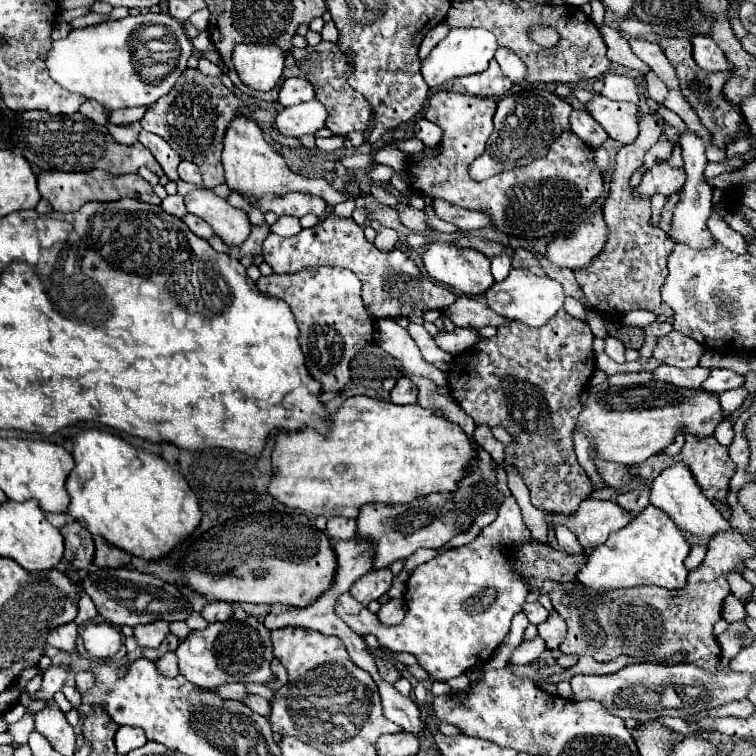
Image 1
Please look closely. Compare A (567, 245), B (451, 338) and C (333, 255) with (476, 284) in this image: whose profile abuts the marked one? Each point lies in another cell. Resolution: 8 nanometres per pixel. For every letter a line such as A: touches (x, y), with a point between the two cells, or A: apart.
A: apart
B: apart
C: touches (444, 284)

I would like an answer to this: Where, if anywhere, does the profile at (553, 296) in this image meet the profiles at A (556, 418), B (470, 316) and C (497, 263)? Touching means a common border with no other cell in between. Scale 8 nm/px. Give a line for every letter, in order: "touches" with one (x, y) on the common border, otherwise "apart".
A: touches (536, 326)
B: touches (497, 312)
C: touches (505, 278)

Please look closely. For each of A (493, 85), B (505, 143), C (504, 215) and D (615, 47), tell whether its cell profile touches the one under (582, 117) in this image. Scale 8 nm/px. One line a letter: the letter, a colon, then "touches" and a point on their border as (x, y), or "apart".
A: apart
B: touches (569, 120)
C: touches (581, 140)
D: apart

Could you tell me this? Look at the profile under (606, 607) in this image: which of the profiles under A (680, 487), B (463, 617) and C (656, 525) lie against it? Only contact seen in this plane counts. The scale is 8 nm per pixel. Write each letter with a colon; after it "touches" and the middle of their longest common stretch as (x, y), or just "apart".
A: touches (720, 531)
B: touches (511, 566)
C: touches (625, 587)

